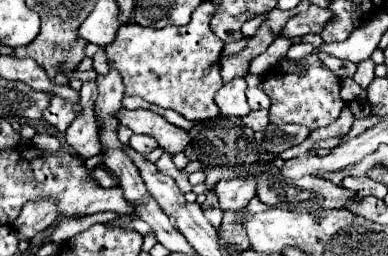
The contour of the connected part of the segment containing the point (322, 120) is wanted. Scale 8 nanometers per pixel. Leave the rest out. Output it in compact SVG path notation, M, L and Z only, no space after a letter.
M316 53L304 59L304 67L306 75L288 75L278 69L266 73L266 79L260 83L260 87L268 93L272 101L270 123L296 123L308 129L318 129L330 125L340 115L340 109L344 107L344 101L340 99L340 79L320 63Z

